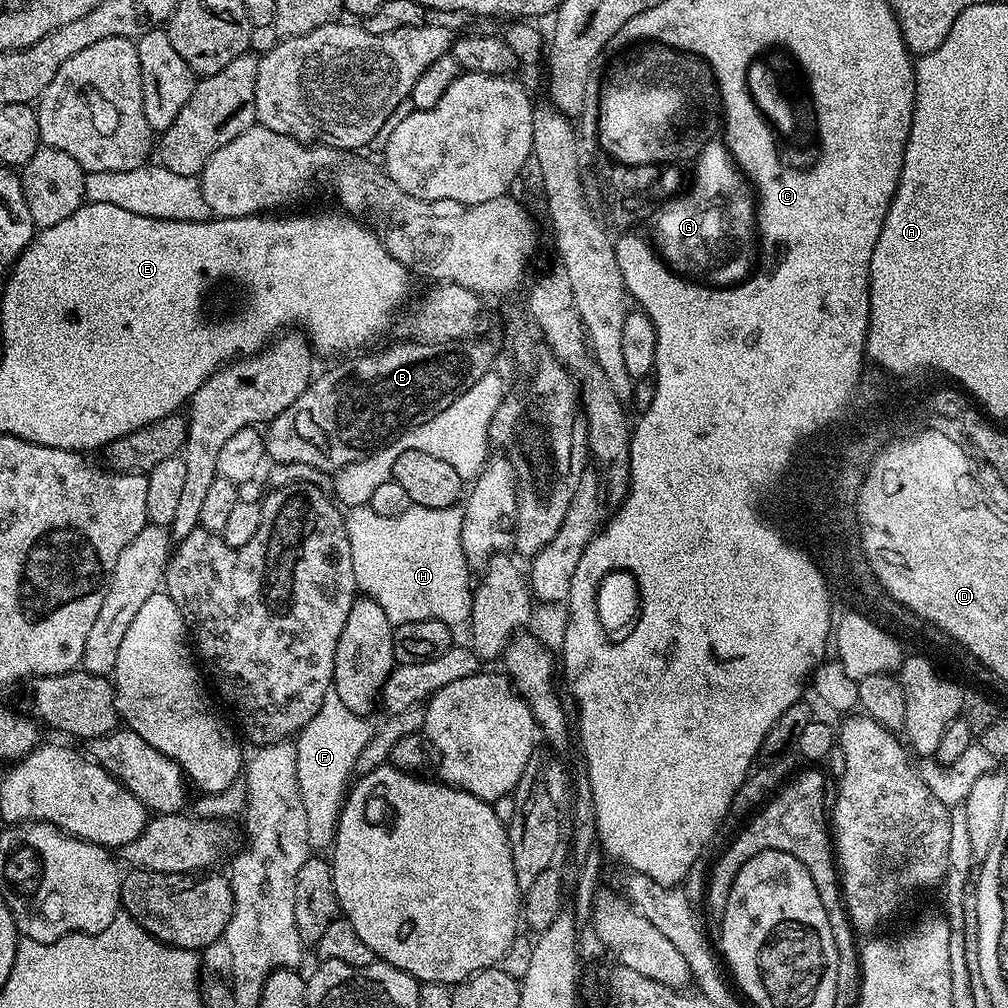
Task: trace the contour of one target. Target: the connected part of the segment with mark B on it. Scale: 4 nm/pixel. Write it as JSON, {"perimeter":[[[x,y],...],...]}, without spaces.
{"perimeter":[[[465,338],[446,344],[392,344],[381,352],[350,361],[337,372],[324,372],[321,376],[319,373],[308,389],[267,425],[264,442],[267,459],[277,460],[280,464],[305,464],[308,468],[335,474],[347,464],[361,460],[365,454],[383,448],[394,434],[422,426],[431,413],[450,406],[454,398],[466,394],[466,390],[493,367],[491,346],[476,339]]]}

